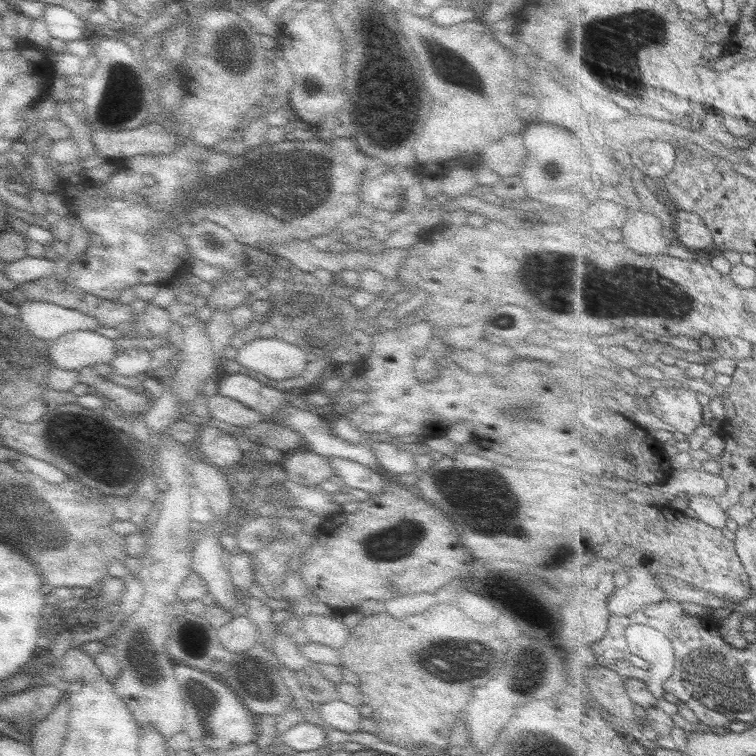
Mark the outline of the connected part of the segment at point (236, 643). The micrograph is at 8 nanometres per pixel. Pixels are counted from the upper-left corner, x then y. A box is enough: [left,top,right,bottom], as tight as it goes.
[217,615,259,652]

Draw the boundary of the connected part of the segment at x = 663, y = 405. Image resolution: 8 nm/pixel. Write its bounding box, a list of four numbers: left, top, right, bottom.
[647,383,704,436]

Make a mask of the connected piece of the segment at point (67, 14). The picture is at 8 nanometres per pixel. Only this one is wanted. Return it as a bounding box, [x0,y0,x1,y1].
[42,4,88,43]

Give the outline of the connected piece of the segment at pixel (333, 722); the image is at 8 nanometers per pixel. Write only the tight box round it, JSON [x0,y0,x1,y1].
[315,699,363,733]

